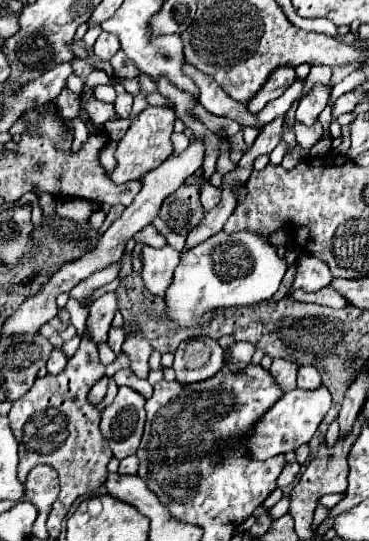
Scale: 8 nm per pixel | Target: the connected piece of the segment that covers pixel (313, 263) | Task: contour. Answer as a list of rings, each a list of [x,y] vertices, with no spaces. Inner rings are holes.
[[[299,253],[299,257],[295,259],[295,267],[297,267],[295,281],[291,283],[291,287],[289,287],[285,297],[289,297],[297,289],[313,293],[313,291],[319,291],[321,287],[329,285],[329,279],[331,279],[329,267],[325,267],[325,263],[319,261],[317,257]]]

